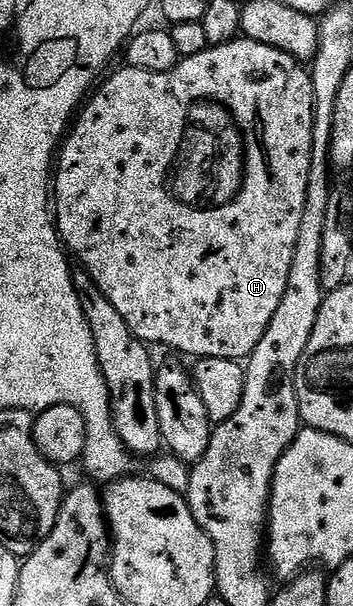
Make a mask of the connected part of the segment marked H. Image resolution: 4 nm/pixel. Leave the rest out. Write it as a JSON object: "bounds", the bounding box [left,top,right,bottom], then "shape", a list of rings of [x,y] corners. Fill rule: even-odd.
{"bounds":[52,36,314,360],"shape":[[[245,36],[223,46],[209,47],[191,58],[183,58],[168,72],[140,72],[140,68],[131,66],[121,69],[114,75],[111,73],[89,95],[56,155],[52,198],[56,203],[58,233],[65,249],[76,262],[78,257],[77,265],[85,268],[96,288],[108,296],[108,304],[124,316],[124,324],[128,324],[139,342],[154,348],[167,346],[170,350],[191,354],[194,360],[249,359],[264,332],[268,332],[268,324],[272,324],[272,316],[276,316],[280,300],[284,300],[288,271],[292,269],[292,252],[296,252],[296,236],[300,233],[300,220],[304,217],[314,123],[310,71],[292,56]]]}

